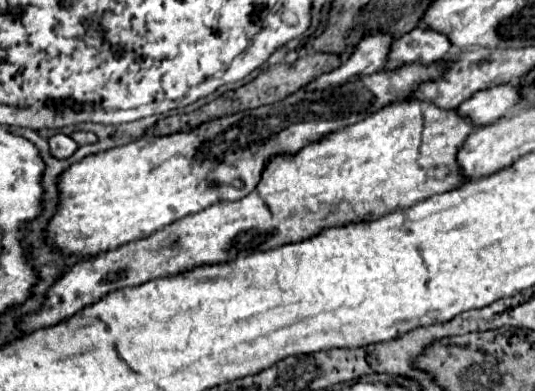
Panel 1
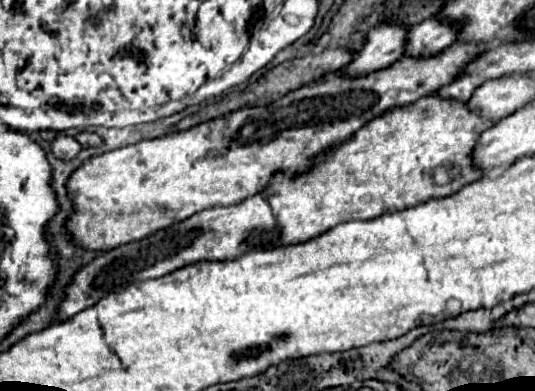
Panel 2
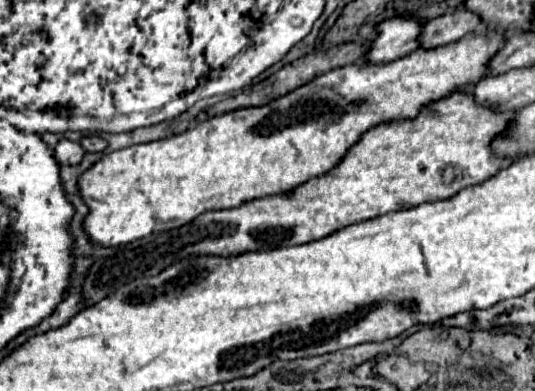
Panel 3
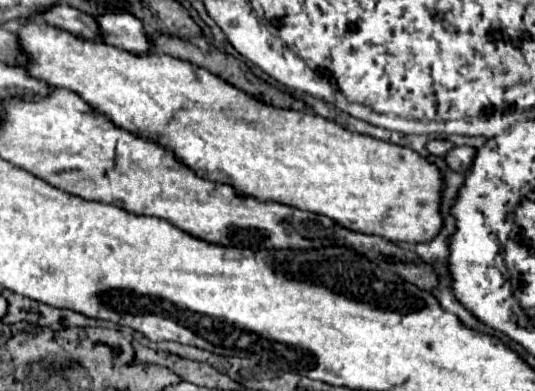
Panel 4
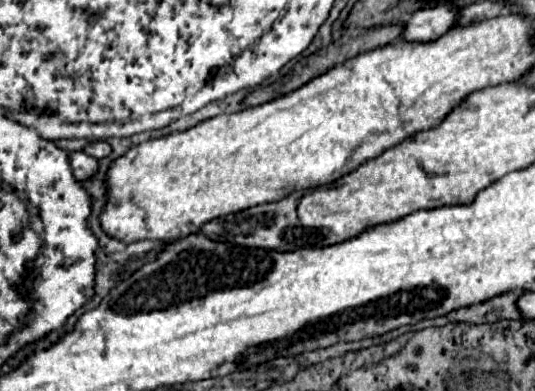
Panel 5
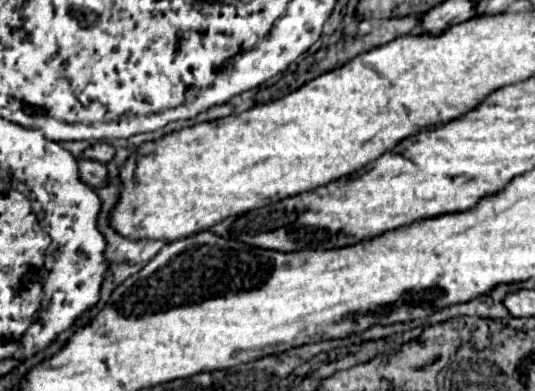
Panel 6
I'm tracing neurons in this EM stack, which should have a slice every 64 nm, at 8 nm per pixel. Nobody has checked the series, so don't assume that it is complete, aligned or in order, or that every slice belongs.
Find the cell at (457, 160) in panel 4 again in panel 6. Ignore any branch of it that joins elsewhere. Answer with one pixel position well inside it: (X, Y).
(95, 173)

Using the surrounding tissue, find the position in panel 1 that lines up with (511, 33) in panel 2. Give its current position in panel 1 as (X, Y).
(511, 33)

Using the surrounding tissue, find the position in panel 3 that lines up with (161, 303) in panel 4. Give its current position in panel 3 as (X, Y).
(373, 303)

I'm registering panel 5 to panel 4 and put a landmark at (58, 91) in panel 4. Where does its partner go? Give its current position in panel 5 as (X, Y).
(476, 91)

